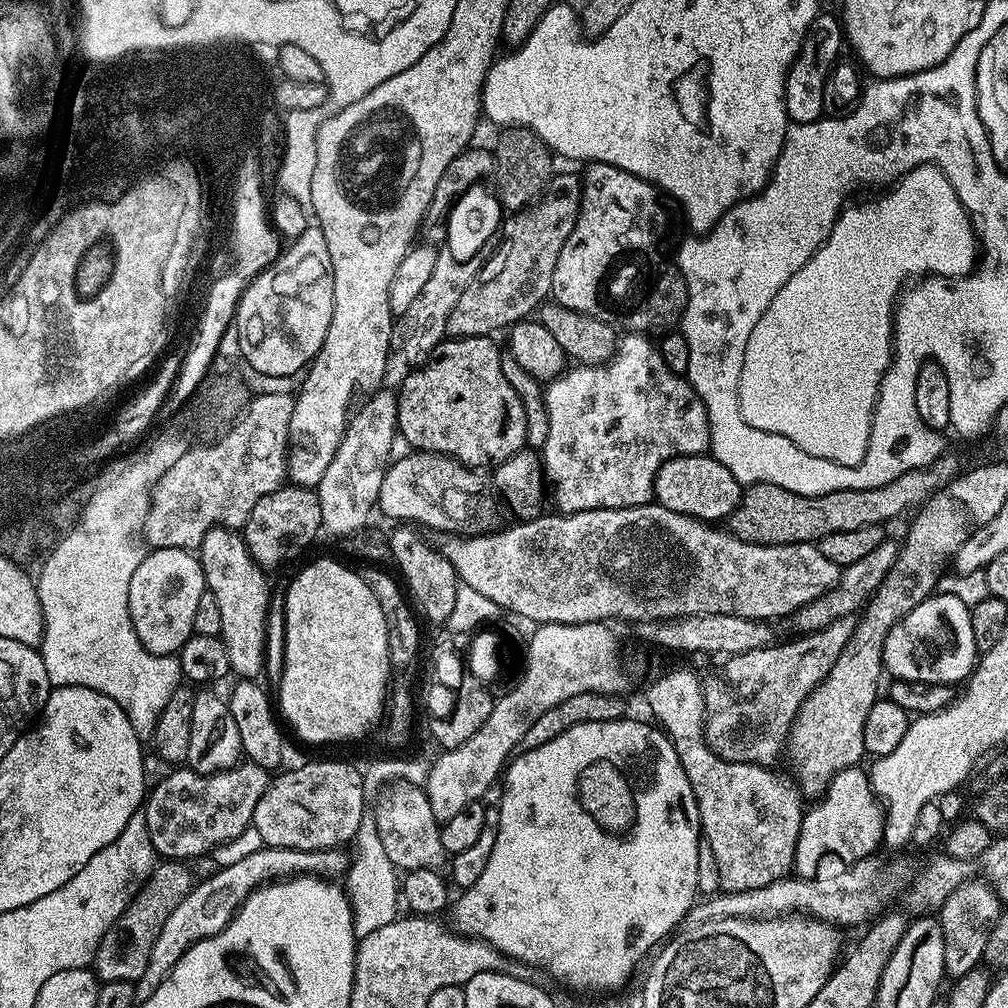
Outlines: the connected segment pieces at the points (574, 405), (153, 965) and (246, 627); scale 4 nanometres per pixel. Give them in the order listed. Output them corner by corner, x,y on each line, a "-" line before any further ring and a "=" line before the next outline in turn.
635,330
629,331
629,336
621,335
615,342
612,356
605,364
591,366
572,366
560,373
555,380
547,381
544,388
544,406
548,415
549,430
546,434
546,442
542,449
542,476
545,481
556,484
552,488
552,500
556,503
555,511
560,514
569,512
585,512
586,510
598,510
599,508
633,508
639,504
647,504
653,499
652,482
660,467
672,456
699,456
709,451
708,439
708,415
706,406
698,398
698,394
692,389
692,385
681,373
671,372
662,362
660,349
652,344
647,335
=
263,846
238,862
217,867
214,871
216,873
206,877
201,884
199,881
190,890
190,894
186,894
186,898
182,898
182,902
174,906
170,918
166,918
166,926
162,926
162,934
158,934
158,942
154,942
154,950
150,952
150,962
139,980
135,981
137,1001
150,998
150,994
158,990
158,986
170,974
170,970
174,970
178,958
182,958
182,954
186,954
190,946
194,946
199,940
218,935
231,922
251,892
266,884
283,882
293,876
305,874
321,878
343,877
350,867
350,856
346,853
347,851
338,848
303,852
=
213,530
206,534
206,538
200,543
198,559
204,571
204,583
206,591
218,602
218,614
222,614
222,630
219,637
224,641
228,666
231,675
240,680
255,681
256,675
265,671
265,648
267,646
267,616
270,597
270,581
263,569
254,562
254,558
248,553
244,544
244,537
236,530

